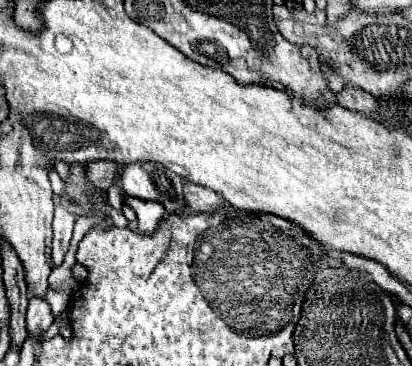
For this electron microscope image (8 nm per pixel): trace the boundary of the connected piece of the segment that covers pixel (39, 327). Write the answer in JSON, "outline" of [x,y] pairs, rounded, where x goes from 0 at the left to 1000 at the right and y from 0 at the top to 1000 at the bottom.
{"outline":[[[75,814],[70,842],[66,842],[66,913],[85,934],[100,934],[109,902],[119,902],[124,885],[129,885],[129,858],[114,820]]]}

